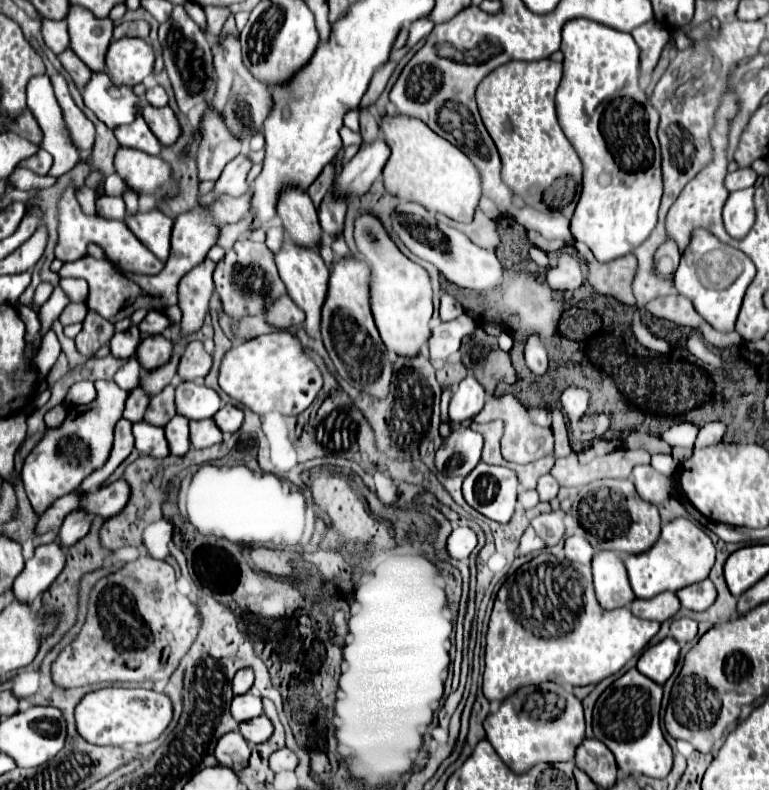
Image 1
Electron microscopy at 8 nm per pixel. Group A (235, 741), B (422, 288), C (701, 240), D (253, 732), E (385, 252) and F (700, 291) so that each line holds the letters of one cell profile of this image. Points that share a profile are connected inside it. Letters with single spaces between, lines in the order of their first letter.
A
B E
C F
D

